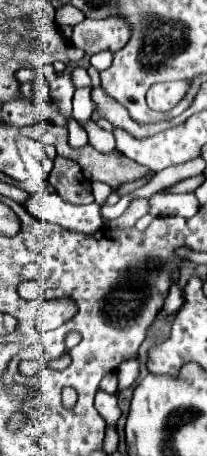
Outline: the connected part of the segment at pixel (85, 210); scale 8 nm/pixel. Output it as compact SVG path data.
M56 192L34 194L28 198L28 204L24 204L24 208L38 220L58 224L72 232L92 234L104 226L98 204L74 206L74 204L60 200L60 196Z

